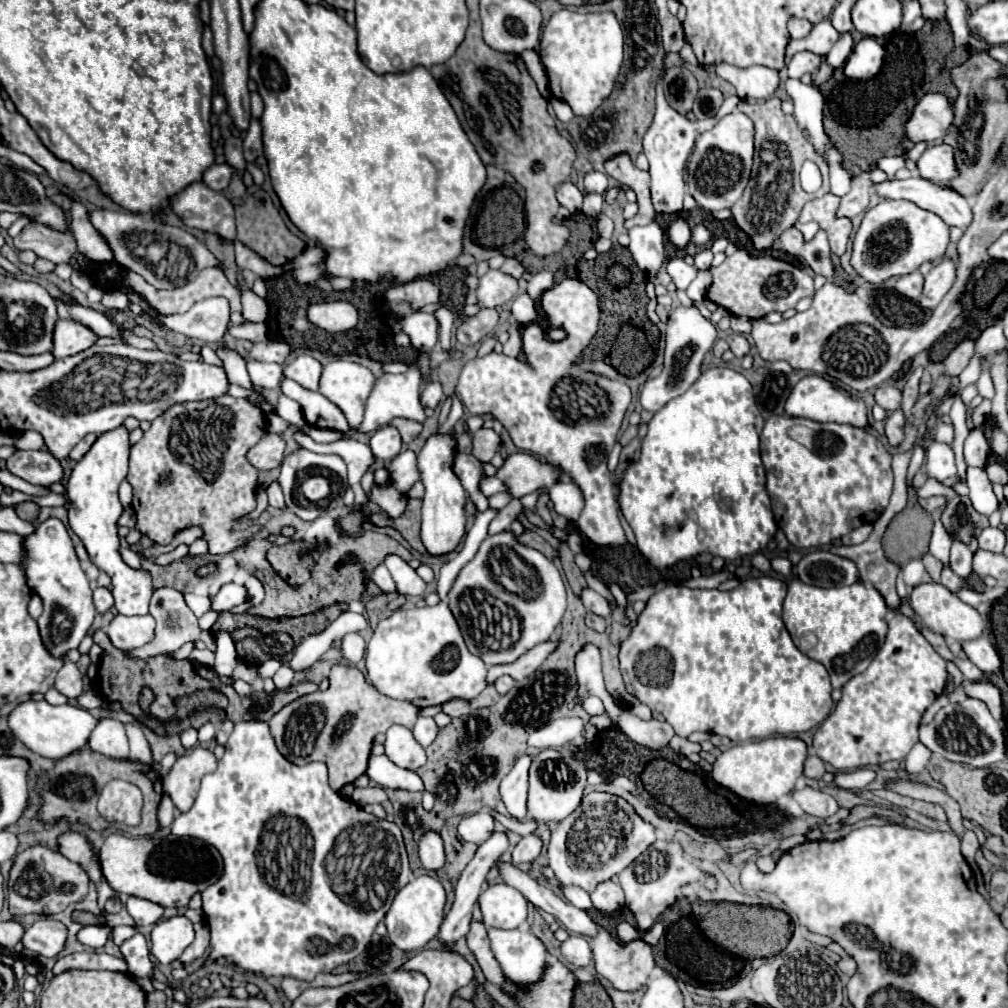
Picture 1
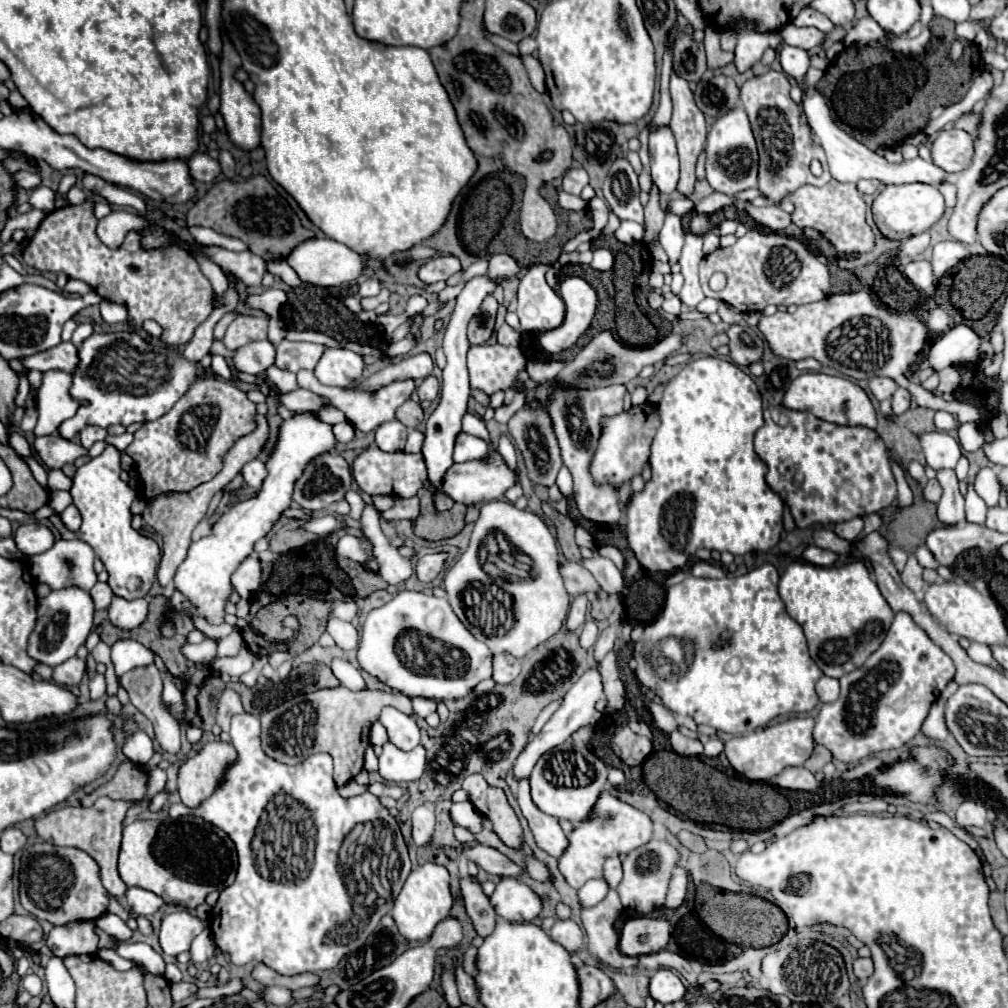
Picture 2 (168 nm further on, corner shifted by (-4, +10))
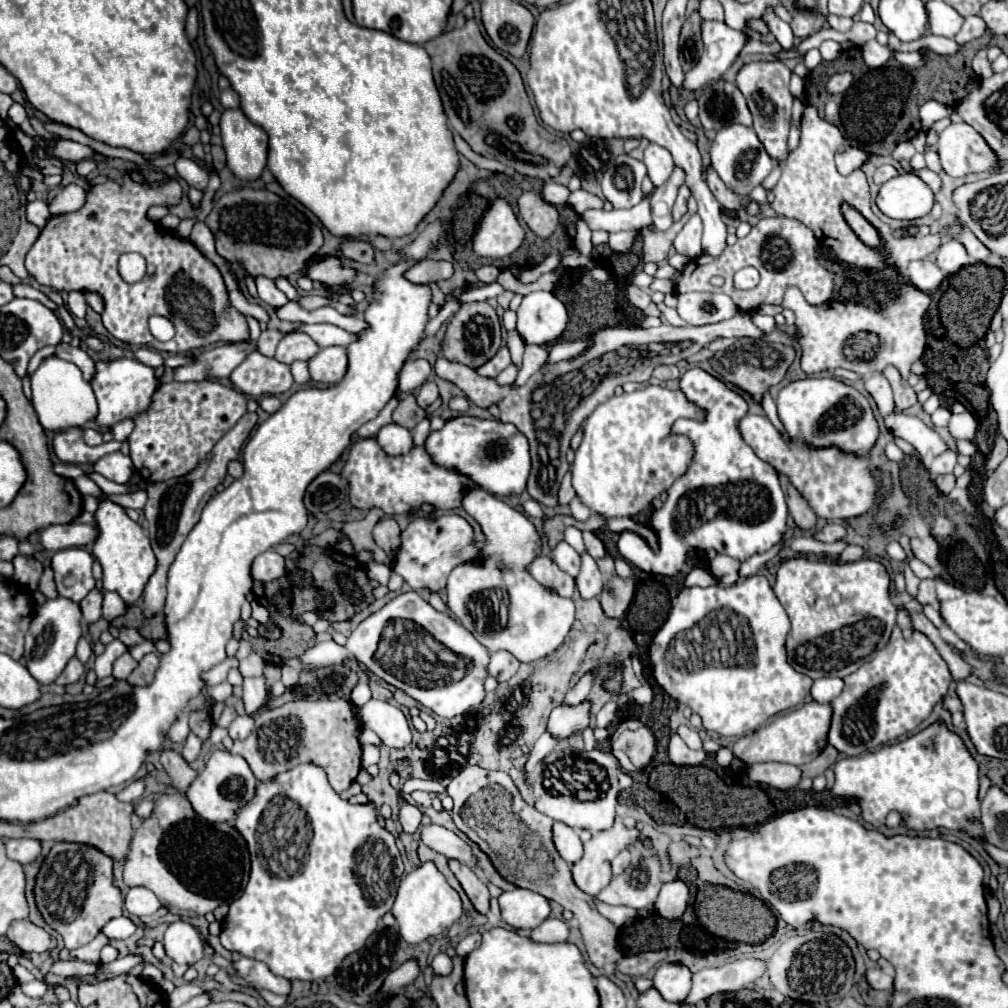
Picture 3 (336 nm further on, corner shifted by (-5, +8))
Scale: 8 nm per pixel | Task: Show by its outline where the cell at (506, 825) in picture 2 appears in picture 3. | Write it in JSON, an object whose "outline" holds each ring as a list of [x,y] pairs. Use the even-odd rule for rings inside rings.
{"outline":[[[481,767],[463,769],[447,787],[453,797],[453,819],[457,827],[467,833],[493,861],[497,871],[517,887],[531,889],[547,899],[553,899],[573,911],[579,921],[579,931],[583,935],[589,961],[595,967],[605,967],[607,963],[617,963],[623,953],[617,947],[617,927],[603,917],[593,903],[593,897],[575,887],[571,879],[571,865],[567,865],[551,843],[553,819],[541,815],[535,807],[529,807],[521,797],[511,777],[501,771],[487,771]]]}

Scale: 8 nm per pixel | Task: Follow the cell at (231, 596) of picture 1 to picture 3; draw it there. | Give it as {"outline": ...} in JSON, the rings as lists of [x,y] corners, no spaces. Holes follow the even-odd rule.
{"outline":[[[265,551],[255,557],[251,565],[251,577],[255,581],[273,581],[279,575],[283,575],[283,567],[285,567],[285,561],[281,555],[273,551]]]}

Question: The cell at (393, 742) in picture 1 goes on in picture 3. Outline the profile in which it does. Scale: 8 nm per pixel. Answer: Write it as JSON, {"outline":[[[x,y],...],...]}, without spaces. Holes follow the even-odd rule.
{"outline":[[[371,699],[359,709],[359,719],[363,719],[363,727],[373,729],[387,747],[405,749],[413,741],[413,729],[397,705]]]}

